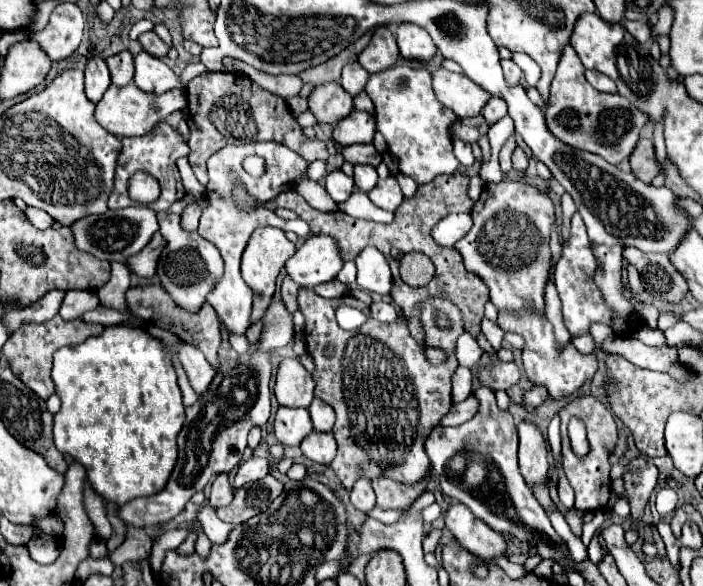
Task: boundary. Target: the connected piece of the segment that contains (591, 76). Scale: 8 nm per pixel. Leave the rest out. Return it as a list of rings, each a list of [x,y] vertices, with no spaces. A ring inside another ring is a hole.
[[[587,71],[585,77],[587,77],[587,81],[589,81],[597,91],[603,91],[603,93],[617,93],[615,83],[613,83],[607,75],[603,75],[603,73],[599,73],[599,71]]]

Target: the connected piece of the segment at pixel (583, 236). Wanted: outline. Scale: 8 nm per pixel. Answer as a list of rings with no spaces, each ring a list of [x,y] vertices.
[[[579,213],[573,215],[571,219],[571,241],[575,247],[563,247],[563,257],[555,267],[553,279],[559,291],[559,297],[563,301],[563,319],[565,327],[569,329],[571,335],[583,335],[589,331],[589,325],[593,321],[601,321],[609,325],[609,309],[603,303],[603,297],[599,295],[599,289],[593,283],[593,271],[597,267],[597,261],[593,257],[591,247],[583,247],[587,243],[587,231],[583,225],[583,219]]]

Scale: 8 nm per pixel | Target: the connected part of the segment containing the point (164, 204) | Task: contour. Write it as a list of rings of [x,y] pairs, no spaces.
[[[159,123],[155,125],[155,131],[143,135],[143,137],[125,137],[123,139],[123,151],[119,155],[117,161],[117,171],[115,171],[115,191],[111,193],[109,199],[109,209],[123,209],[123,207],[131,207],[135,201],[127,195],[127,187],[129,187],[129,177],[135,175],[137,171],[145,171],[151,173],[161,187],[161,195],[157,201],[149,203],[149,207],[155,207],[155,211],[167,211],[175,201],[185,197],[185,189],[181,183],[181,173],[175,165],[175,161],[179,157],[187,157],[189,155],[189,145],[187,141],[179,135],[179,131],[175,131],[173,127],[169,127],[167,123]]]

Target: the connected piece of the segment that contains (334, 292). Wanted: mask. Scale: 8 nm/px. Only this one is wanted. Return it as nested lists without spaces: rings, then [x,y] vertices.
[[[335,279],[335,281],[331,281],[331,283],[313,287],[313,291],[315,291],[317,295],[323,295],[323,297],[339,297],[339,295],[345,295],[345,293],[347,293],[347,287]]]

